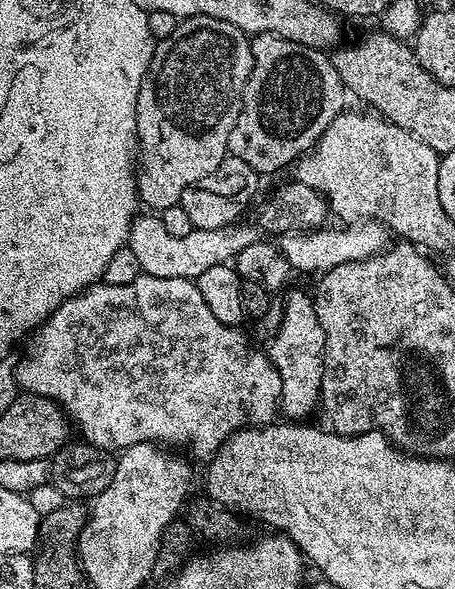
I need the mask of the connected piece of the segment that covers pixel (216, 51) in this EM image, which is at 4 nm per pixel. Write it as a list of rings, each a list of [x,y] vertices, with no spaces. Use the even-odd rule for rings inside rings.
[[[211,16],[182,18],[173,32],[156,44],[153,59],[146,69],[147,83],[143,86],[139,104],[144,144],[151,147],[151,152],[147,154],[137,197],[151,208],[148,210],[162,211],[177,205],[185,187],[197,183],[197,179],[205,179],[209,171],[217,171],[219,164],[229,156],[229,133],[240,114],[240,99],[251,74],[252,63],[248,34]]]

